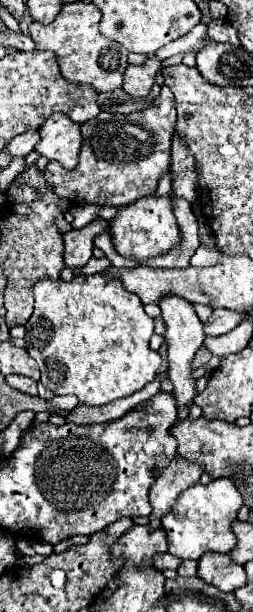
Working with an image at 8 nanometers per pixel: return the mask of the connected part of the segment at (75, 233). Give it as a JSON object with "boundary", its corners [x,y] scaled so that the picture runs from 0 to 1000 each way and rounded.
{"boundary":[[[383,356],[368,363],[352,363],[336,373],[320,376],[273,376],[265,382],[249,382],[257,392],[257,431],[296,441],[344,431],[344,425],[360,422],[360,408],[368,408],[368,392],[415,379],[431,369],[431,363],[415,363],[407,356]]]}

